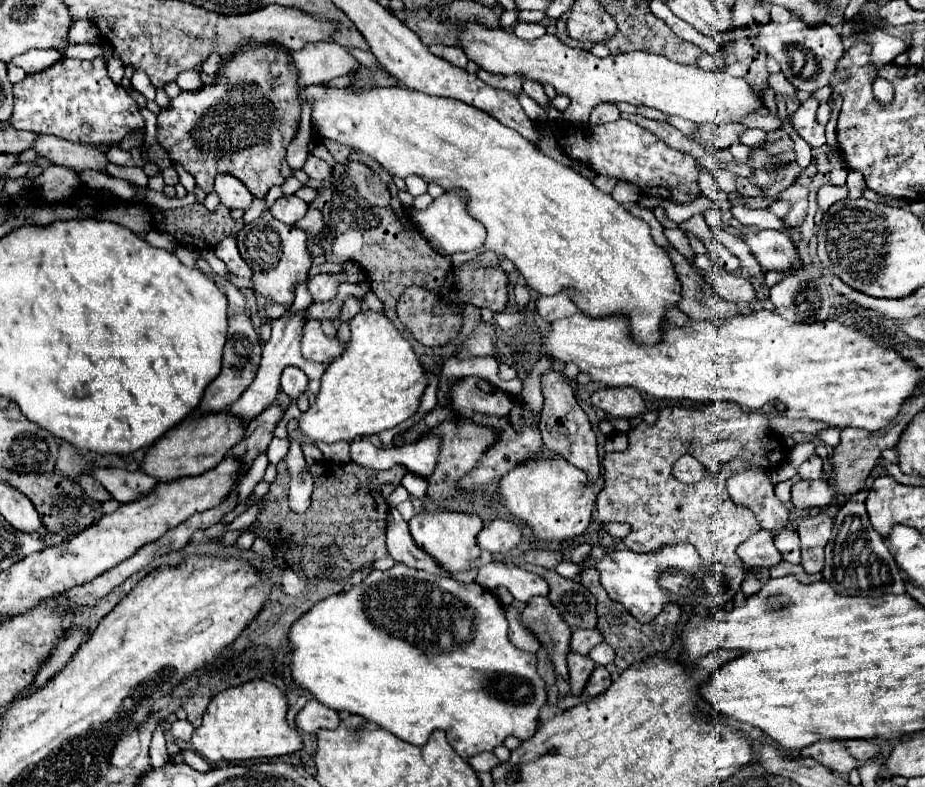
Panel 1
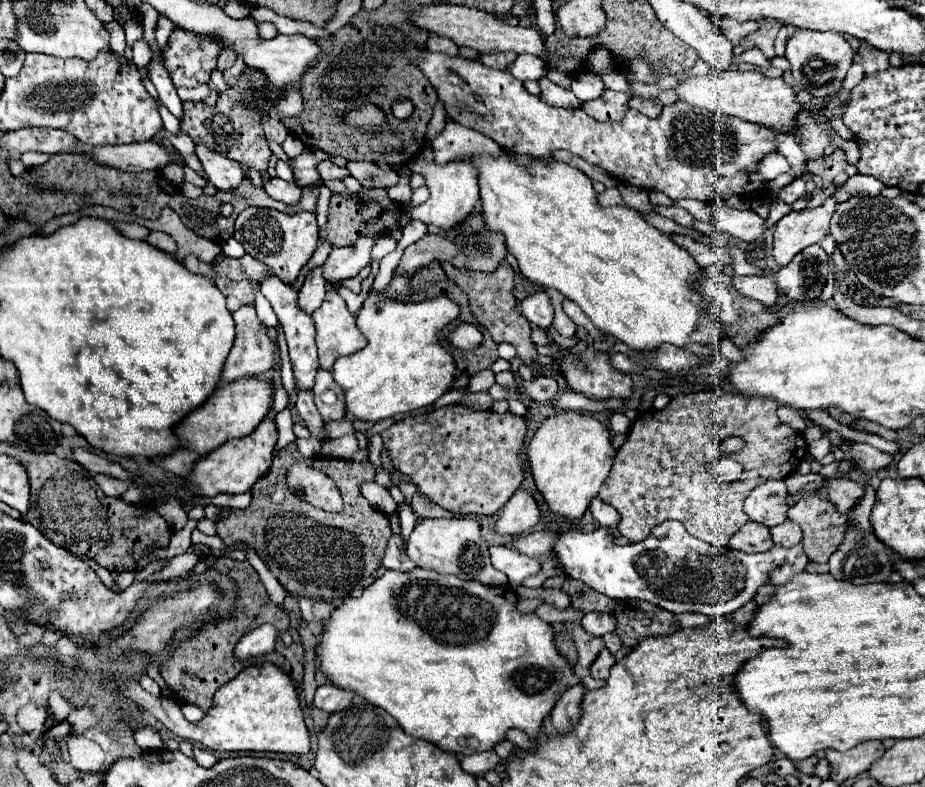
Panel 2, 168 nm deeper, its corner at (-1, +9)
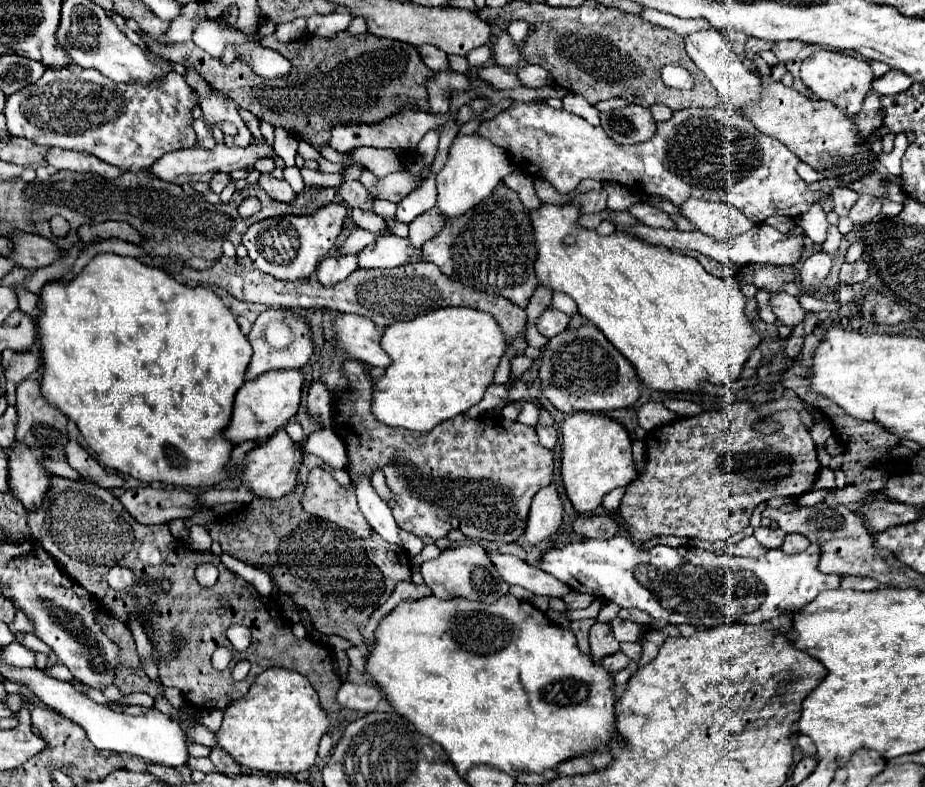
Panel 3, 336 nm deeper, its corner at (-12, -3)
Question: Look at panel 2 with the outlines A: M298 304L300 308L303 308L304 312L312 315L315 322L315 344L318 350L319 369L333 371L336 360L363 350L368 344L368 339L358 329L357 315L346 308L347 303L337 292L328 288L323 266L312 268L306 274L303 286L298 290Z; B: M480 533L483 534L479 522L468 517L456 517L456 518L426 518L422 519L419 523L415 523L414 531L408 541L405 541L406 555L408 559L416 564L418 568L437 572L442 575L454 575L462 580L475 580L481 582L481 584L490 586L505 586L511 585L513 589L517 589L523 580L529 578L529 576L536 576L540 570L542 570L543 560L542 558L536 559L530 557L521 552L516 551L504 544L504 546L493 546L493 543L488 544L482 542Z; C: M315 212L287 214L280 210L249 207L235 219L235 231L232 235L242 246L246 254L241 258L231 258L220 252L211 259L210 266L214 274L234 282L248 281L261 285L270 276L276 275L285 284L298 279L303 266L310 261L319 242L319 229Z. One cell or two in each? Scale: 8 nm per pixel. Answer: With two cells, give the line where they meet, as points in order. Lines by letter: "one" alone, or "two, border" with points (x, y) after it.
A: two, border (328, 288), (319, 306), (310, 314)
B: two, border (489, 544), (488, 553), (491, 563), (507, 578), (508, 583)
C: two, border (246, 254), (259, 259), (274, 274)

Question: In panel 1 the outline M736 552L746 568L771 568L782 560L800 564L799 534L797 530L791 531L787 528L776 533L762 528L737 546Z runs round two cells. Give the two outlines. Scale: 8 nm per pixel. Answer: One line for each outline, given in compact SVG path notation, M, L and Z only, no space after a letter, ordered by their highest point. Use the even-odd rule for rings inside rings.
M759 530L737 546L736 552L746 568L771 568L782 561L781 553L774 544L774 532Z
M781 529L774 534L775 547L781 553L782 560L791 564L800 564L801 546L797 530Z

